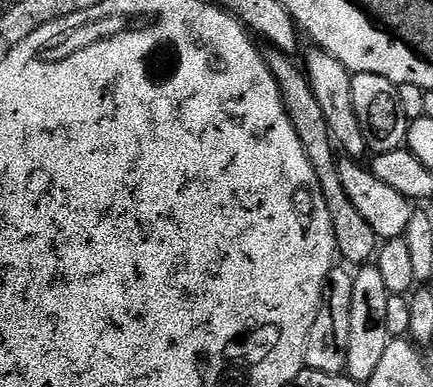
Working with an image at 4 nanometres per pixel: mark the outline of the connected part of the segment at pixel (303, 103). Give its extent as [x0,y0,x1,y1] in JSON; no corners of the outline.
[264,49,379,268]

